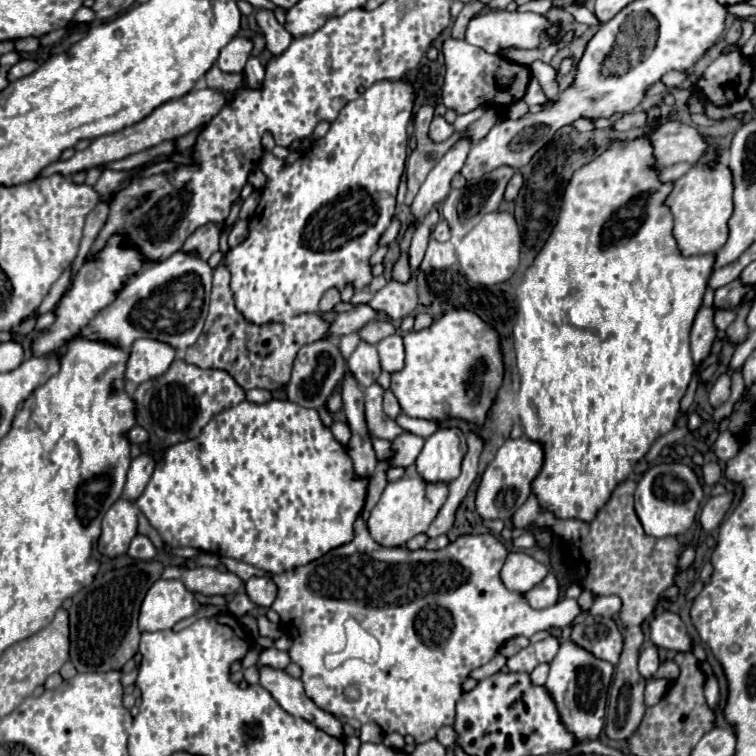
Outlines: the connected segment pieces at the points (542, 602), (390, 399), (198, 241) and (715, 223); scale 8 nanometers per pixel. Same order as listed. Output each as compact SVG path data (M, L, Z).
M548 573L548 577L540 585L536 585L532 591L524 593L524 597L528 599L528 603L534 609L544 609L558 601L558 593L560 593L560 589L558 589L556 577L552 573Z
M388 389L386 395L384 395L384 411L386 411L386 415L390 415L392 419L396 419L396 417L400 415L400 405L396 403L396 397L392 395L390 389Z
M208 223L190 235L182 249L196 251L204 261L208 261L208 257L218 251L222 229L224 229L224 223Z
M722 161L698 163L684 177L674 183L674 191L668 197L668 205L674 215L674 237L682 255L716 253L728 239L728 219L732 217L732 171Z

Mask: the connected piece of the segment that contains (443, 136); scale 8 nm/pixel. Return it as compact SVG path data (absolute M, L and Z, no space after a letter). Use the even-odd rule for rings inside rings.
M436 115L432 125L430 125L430 139L436 141L436 143L438 141L446 141L446 139L452 137L452 133L454 133L454 125L448 123L444 117Z

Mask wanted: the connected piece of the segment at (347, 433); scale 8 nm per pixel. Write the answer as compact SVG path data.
M334 421L332 423L332 433L334 433L334 437L342 443L342 445L346 445L348 441L350 441L350 437L352 437L352 431L350 431L350 427L346 425L346 423L340 423L340 421Z

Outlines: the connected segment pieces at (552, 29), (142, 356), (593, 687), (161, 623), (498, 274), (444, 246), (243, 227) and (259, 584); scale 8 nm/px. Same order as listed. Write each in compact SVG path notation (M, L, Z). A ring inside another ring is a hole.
M488 9L476 17L470 19L468 29L466 29L466 41L470 45L476 45L484 51L488 51L490 55L502 55L504 51L504 39L516 39L516 49L539 49L545 47L559 33L558 24L548 23L542 15L536 13L508 13L504 9ZM546 29L550 40L546 42L540 41L540 31Z
M136 339L126 365L126 381L140 385L148 379L160 377L168 371L174 359L176 349L168 347L168 343L160 343L156 339Z
M572 641L560 643L560 651L550 663L550 675L544 687L552 695L562 723L574 735L576 743L596 741L600 737L606 719L606 683L612 681L612 673L614 667L608 661L596 659Z
M158 579L146 593L140 609L140 631L172 629L202 605L180 579Z
M492 211L482 217L482 221L462 239L458 247L458 261L472 283L496 285L508 281L518 269L522 235L516 219L508 211Z
M430 241L426 255L420 263L420 271L428 271L428 269L446 269L454 263L454 251L452 251L452 243L438 243L438 241Z
M238 221L238 223L232 227L232 231L230 231L228 243L230 243L230 247L236 247L236 245L240 245L246 237L248 237L248 221Z
M250 577L245 582L245 591L248 593L248 597L260 605L260 607L270 607L276 599L276 585L270 577Z

